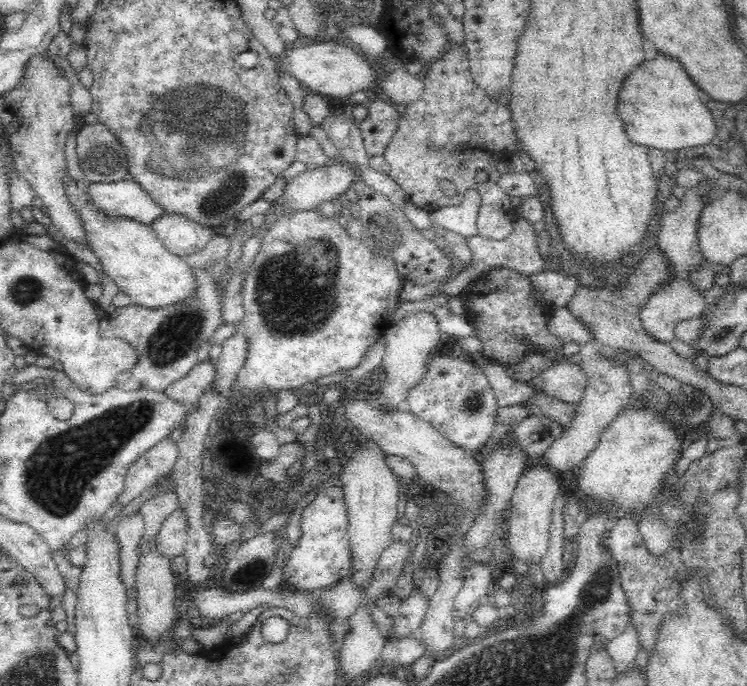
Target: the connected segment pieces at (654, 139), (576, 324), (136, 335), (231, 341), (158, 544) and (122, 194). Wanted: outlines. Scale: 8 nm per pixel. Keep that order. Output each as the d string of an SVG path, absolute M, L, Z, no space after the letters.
M657 54L651 61L644 60L622 80L618 94L617 111L627 137L647 149L658 148L663 152L710 144L717 128L698 94L700 89L674 58Z
M568 306L558 308L554 311L554 314L550 315L547 320L547 329L550 334L559 336L566 343L585 344L593 339L589 328L570 314Z
M226 258L220 259L208 270L193 269L196 280L196 295L190 301L183 301L164 309L146 309L132 305L117 308L106 318L110 322L113 336L129 342L137 350L138 364L124 370L114 386L122 390L153 390L165 392L173 383L179 382L198 362L198 348L206 344L220 324L223 323L222 306L225 290L218 288L220 276L228 274Z
M238 330L222 343L222 351L215 362L215 380L212 387L222 394L230 390L230 385L238 378L238 372L244 368L247 355L247 340L242 330Z
M178 509L163 521L155 535L155 548L168 558L182 554L187 543L186 513Z
M132 178L88 183L88 194L90 202L106 216L129 218L150 225L165 213Z

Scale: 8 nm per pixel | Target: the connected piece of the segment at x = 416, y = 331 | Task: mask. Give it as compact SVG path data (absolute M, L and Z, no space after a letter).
M428 312L409 313L385 330L386 353L380 369L385 380L380 386L379 405L384 409L404 409L405 398L412 387L416 387L427 374L428 361L440 340L441 332L434 314Z

